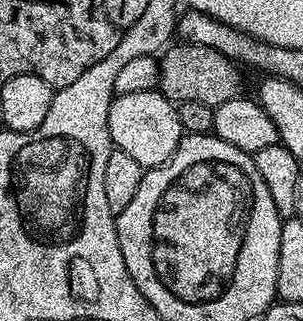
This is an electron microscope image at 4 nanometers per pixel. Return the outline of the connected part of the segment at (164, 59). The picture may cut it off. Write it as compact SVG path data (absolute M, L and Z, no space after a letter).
M179 42L175 45L170 45L161 52L160 62L158 65L158 85L157 90L162 92L164 97L168 97L171 103L177 105L184 101L200 101L209 107L219 107L224 105L224 101L232 101L239 98L243 94L242 91L242 75L239 64L234 60L224 57L224 53L220 53L211 47L204 45L196 45L195 43Z

